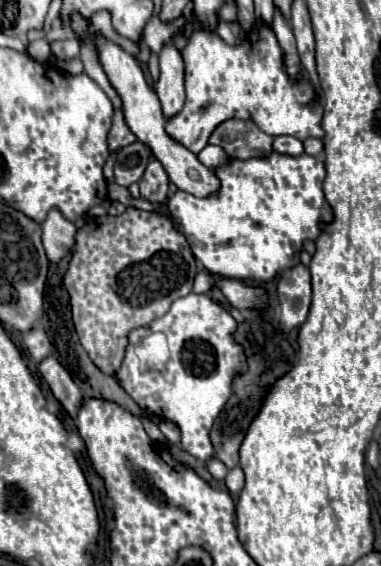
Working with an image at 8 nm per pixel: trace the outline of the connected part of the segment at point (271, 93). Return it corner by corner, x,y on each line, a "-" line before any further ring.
260,24
260,30
252,30
252,38
246,38
240,46
226,44
222,38
218,38
218,34
212,34
206,30
194,30
192,36
188,38
186,48
182,50
182,60
186,66
186,74
184,74
186,102
184,102
184,108
166,122
166,134
194,154
198,154
208,144
208,136
214,132
214,128
220,122
230,118
252,120
262,132
270,136
296,136
302,142
310,136
324,138
324,130
322,130
324,110
320,104
312,104
314,100
312,84
308,78
296,84
290,82
284,68
282,54
284,52
278,46
274,32
266,24

